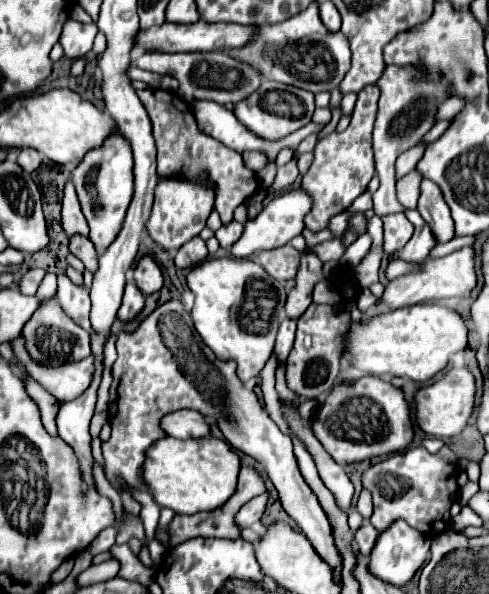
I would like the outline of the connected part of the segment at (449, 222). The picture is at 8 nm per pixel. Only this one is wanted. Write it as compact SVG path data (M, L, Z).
M431 180L421 182L417 210L423 216L423 220L431 226L437 242L449 242L453 238L453 234L455 234L453 218L451 218L449 206L445 204L443 194L435 182L431 182Z

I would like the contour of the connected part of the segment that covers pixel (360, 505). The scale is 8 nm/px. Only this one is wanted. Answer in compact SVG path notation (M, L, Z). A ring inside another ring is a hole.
M363 490L363 492L361 492L359 502L357 502L357 510L361 512L361 516L363 516L365 520L369 520L369 518L371 518L371 514L373 514L373 502L371 502L371 496L367 494L367 490Z

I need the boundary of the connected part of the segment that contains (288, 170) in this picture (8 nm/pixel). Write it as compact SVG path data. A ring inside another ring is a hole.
M293 152L293 158L283 168L279 168L275 184L273 184L273 190L289 188L295 182L297 176L299 176L299 170L297 170L297 152Z

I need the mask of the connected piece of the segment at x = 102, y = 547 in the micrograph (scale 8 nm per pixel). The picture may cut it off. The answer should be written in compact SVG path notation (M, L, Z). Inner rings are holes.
M105 528L91 544L89 544L89 552L95 556L95 554L101 554L101 552L107 552L113 544L115 544L115 534L117 530L115 528Z

